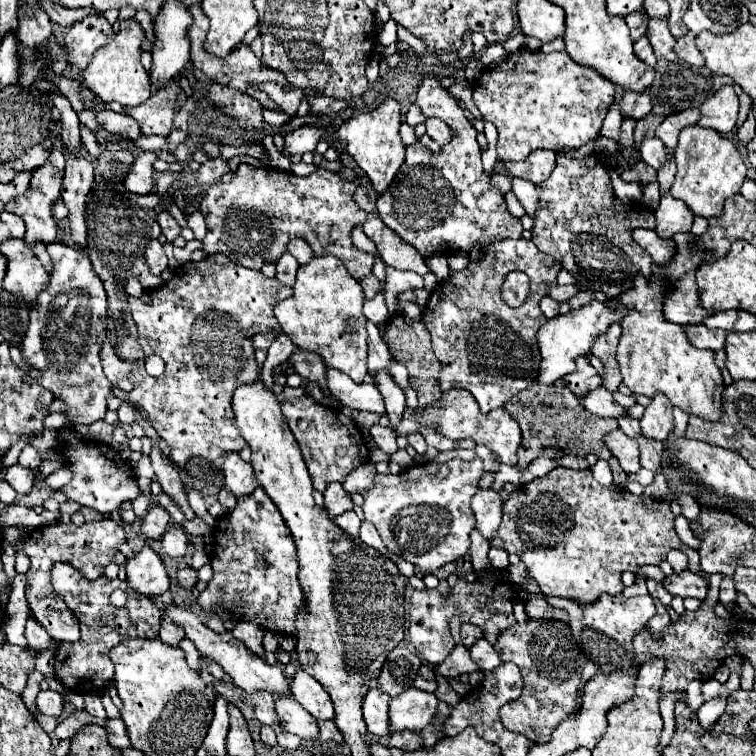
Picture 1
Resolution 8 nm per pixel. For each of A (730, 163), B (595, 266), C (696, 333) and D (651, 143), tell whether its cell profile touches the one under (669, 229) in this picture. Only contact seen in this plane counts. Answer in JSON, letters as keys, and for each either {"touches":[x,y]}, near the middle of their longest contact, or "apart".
{"A":{"touches":[683,202]},"B":{"touches":[655,220]},"C":"apart","D":"apart"}

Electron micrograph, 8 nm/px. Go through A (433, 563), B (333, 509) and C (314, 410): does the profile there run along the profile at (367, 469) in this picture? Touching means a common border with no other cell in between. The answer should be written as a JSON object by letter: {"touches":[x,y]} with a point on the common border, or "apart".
{"A":{"touches":[371,485]},"B":{"touches":[344,488]},"C":{"touches":[352,470]}}

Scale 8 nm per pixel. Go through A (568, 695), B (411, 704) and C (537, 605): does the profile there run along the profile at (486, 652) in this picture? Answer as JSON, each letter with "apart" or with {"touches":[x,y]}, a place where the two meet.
{"A":{"touches":[497,654]},"B":"apart","C":"apart"}

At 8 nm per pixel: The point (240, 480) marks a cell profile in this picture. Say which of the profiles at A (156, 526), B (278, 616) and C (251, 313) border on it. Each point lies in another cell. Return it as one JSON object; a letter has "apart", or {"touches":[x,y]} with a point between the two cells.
{"A":"apart","B":{"touches":[249,493]},"C":{"touches":[229,452]}}

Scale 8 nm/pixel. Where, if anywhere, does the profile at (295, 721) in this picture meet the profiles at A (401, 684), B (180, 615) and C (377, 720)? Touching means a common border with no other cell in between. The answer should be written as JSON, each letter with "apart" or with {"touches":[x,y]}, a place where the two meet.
{"A":"apart","B":{"touches":[282,694]},"C":"apart"}

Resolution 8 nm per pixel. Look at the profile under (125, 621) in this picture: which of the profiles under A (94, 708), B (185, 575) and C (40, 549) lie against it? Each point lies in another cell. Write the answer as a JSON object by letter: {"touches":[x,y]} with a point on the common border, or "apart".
{"A":{"touches":[89,691]},"B":"apart","C":{"touches":[62,598]}}

